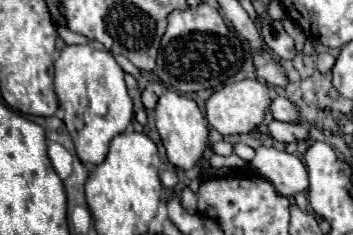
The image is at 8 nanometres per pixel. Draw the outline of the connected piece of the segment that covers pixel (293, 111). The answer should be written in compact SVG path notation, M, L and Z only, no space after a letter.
M284 96L274 98L274 104L270 106L270 112L278 122L302 122L300 108L292 100L288 100Z

